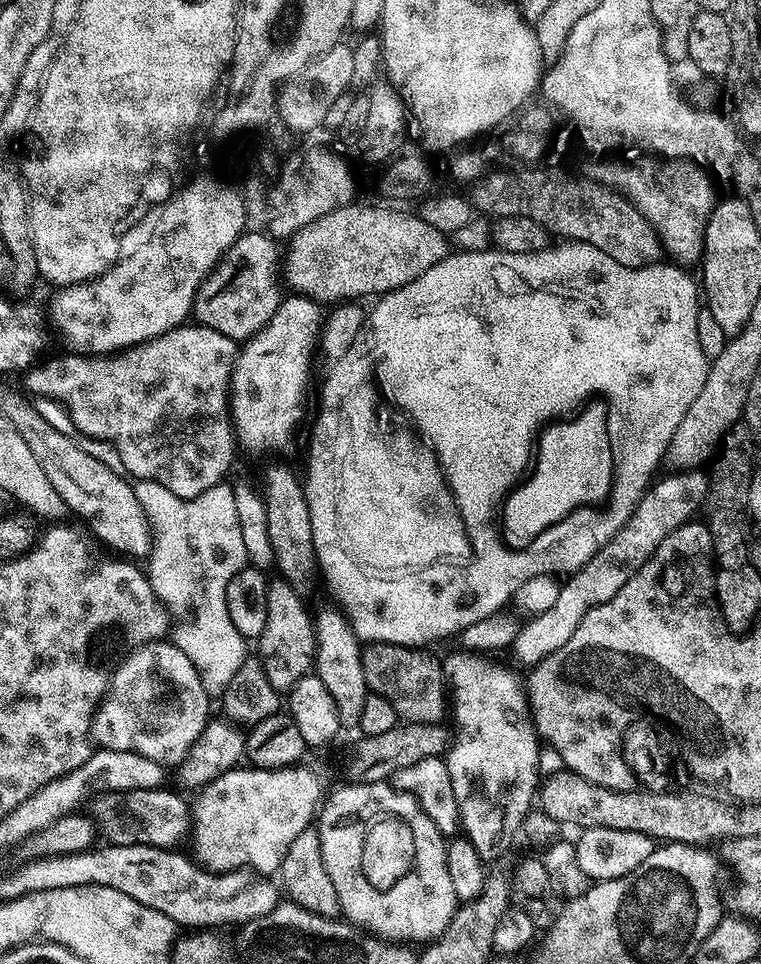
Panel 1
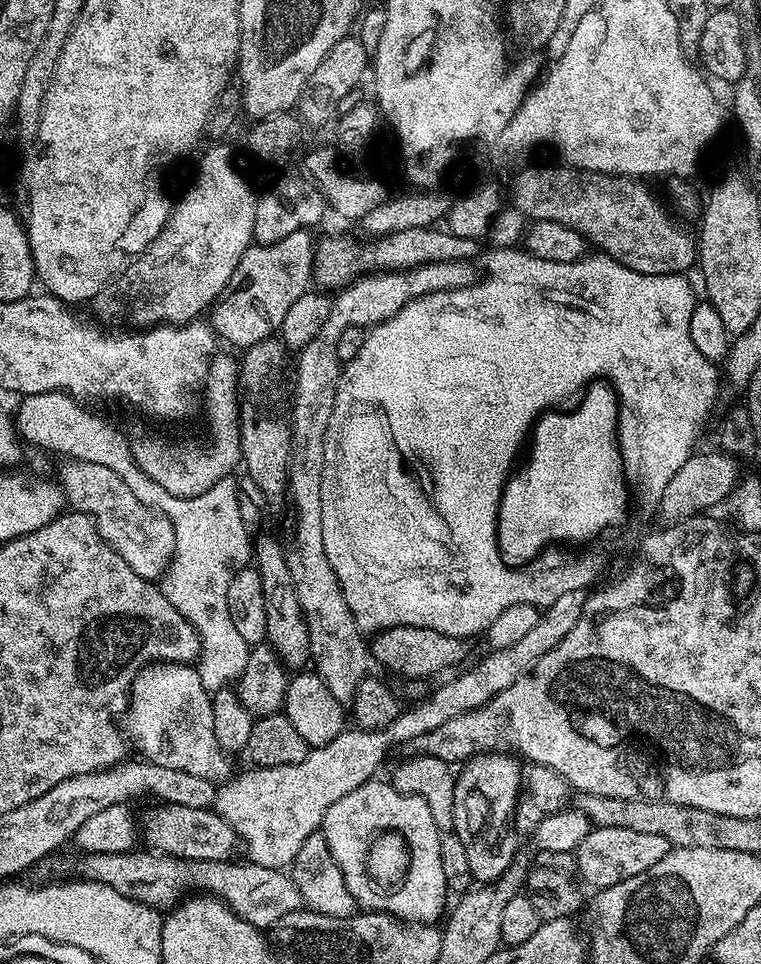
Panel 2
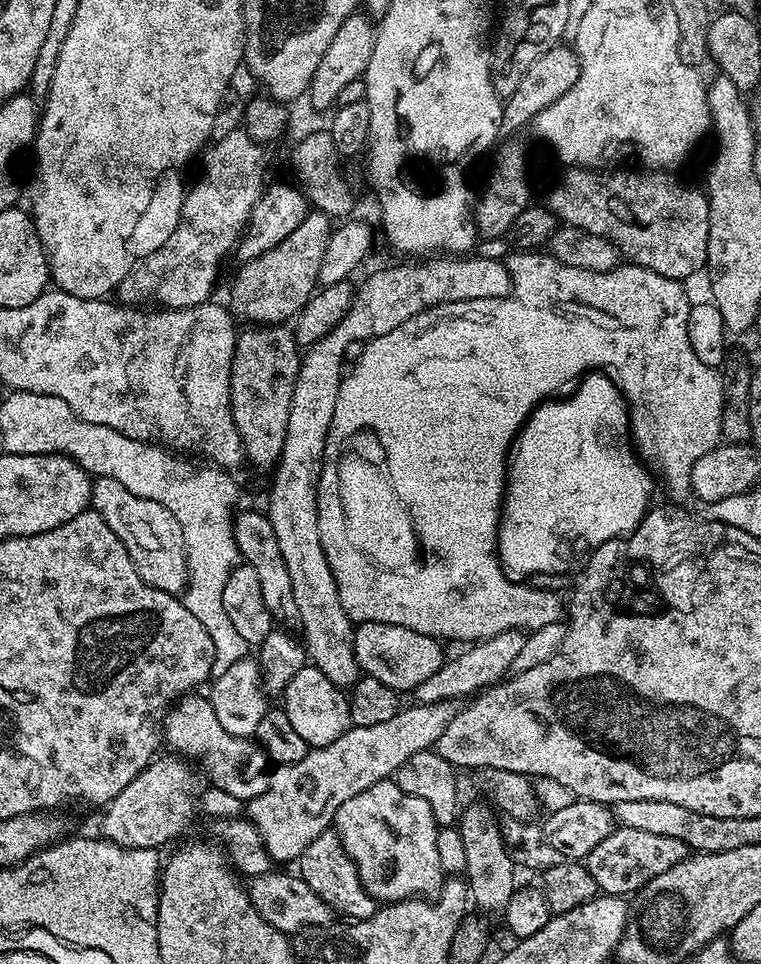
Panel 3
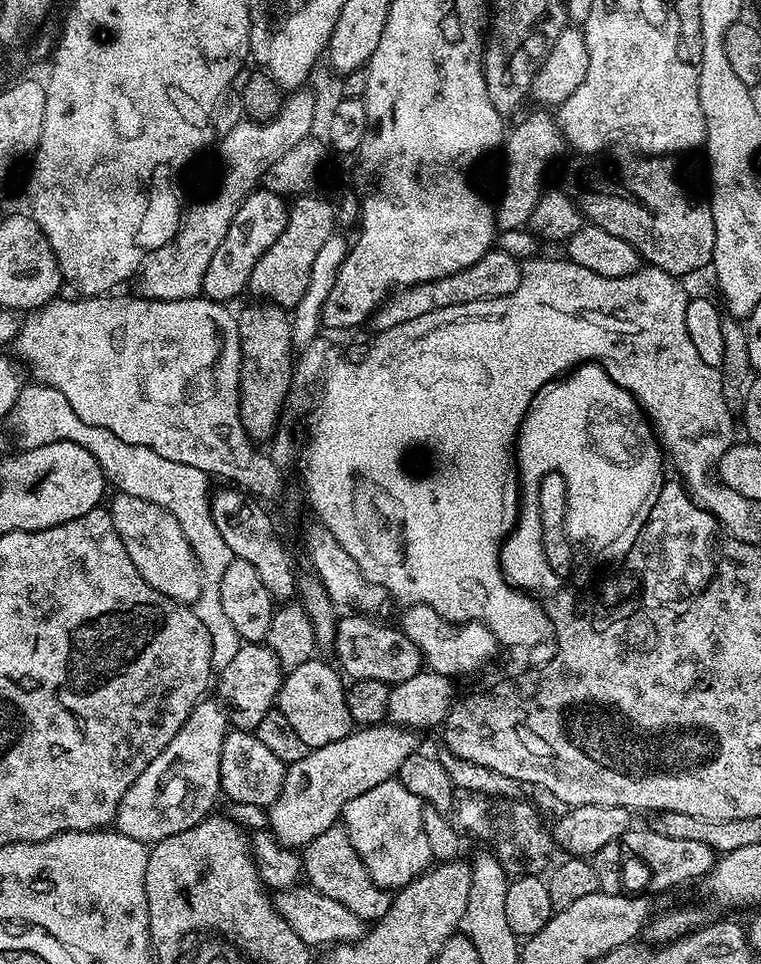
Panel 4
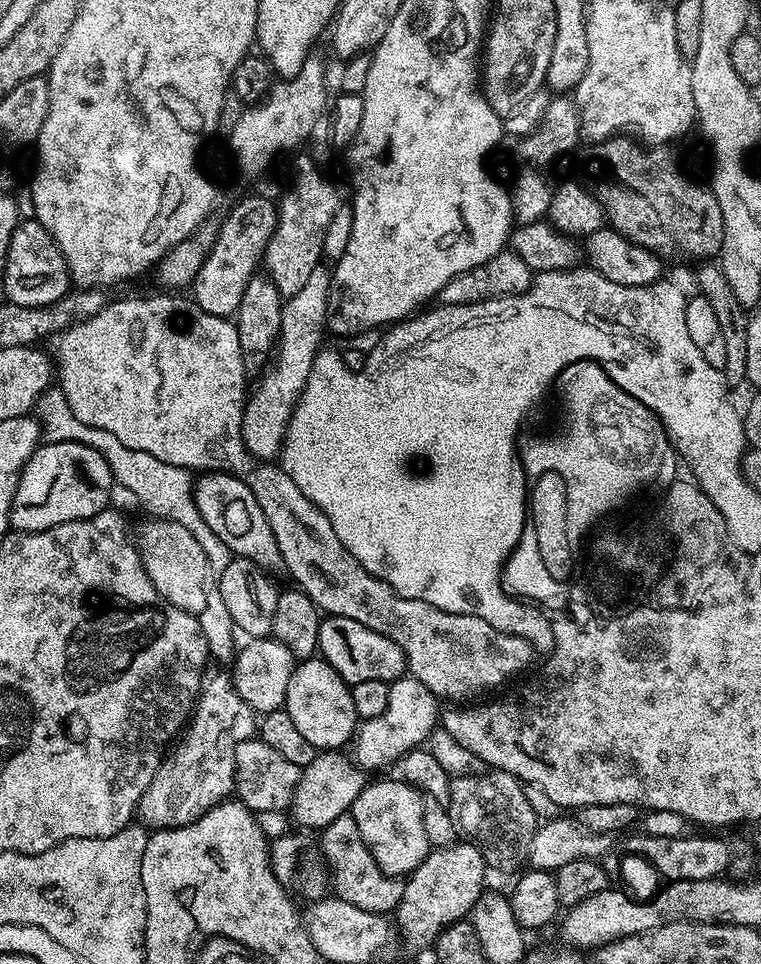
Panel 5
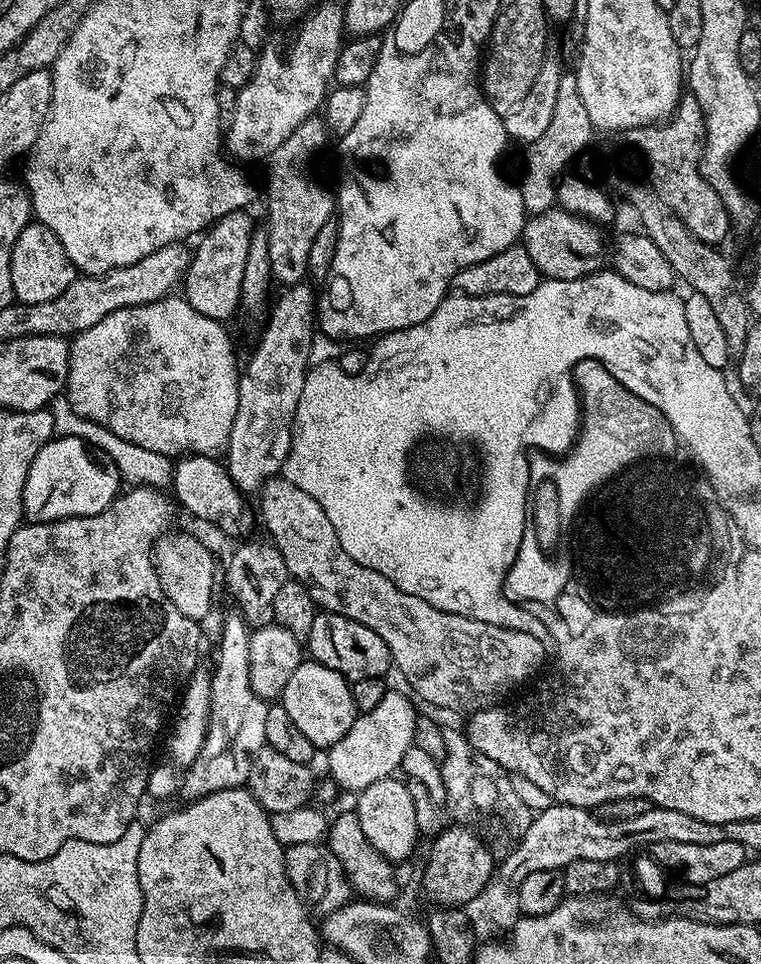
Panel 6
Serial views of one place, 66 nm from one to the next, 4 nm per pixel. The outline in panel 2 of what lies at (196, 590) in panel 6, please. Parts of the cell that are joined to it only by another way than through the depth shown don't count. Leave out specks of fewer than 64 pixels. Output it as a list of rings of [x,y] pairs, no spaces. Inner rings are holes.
[[[71,458],[63,461],[60,468],[58,483],[64,490],[67,503],[77,512],[84,512],[91,516],[98,526],[98,534],[118,554],[122,554],[122,562],[138,574],[138,578],[156,582],[163,577],[168,570],[168,563],[176,547],[174,546],[174,526],[156,508],[146,506],[146,502],[138,502],[114,474],[106,466],[98,466],[98,462],[86,462],[85,460],[74,460]]]

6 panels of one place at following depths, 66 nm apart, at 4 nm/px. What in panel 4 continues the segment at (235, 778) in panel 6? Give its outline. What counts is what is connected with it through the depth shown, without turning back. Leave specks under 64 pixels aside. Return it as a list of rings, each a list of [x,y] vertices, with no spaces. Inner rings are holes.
[[[205,698],[197,704],[166,750],[162,750],[162,754],[138,774],[134,786],[126,790],[116,811],[115,831],[151,846],[174,834],[182,834],[182,830],[190,830],[190,826],[198,826],[198,822],[213,815],[215,808],[212,807],[222,796],[222,746],[230,734],[229,713],[223,703],[213,700]]]

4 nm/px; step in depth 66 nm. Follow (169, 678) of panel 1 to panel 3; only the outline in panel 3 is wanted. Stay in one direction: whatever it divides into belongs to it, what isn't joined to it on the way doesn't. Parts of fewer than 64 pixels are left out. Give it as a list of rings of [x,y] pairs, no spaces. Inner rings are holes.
[[[189,694],[187,696],[179,697],[179,699],[177,699],[175,703],[173,703],[171,707],[167,709],[166,715],[163,717],[163,720],[162,720],[163,743],[167,745],[167,747],[169,744],[169,746],[173,748],[173,749],[169,748],[171,749],[173,753],[183,754],[185,757],[188,757],[188,758],[193,758],[192,756],[200,756],[201,762],[204,763],[205,769],[203,768],[203,771],[206,773],[206,776],[207,776],[206,771],[208,771],[208,776],[210,779],[212,779],[212,780],[209,780],[211,787],[217,788],[218,790],[226,790],[226,794],[234,794],[234,798],[238,798],[239,800],[243,800],[245,802],[249,800],[253,800],[254,798],[258,798],[268,788],[268,777],[270,775],[270,761],[268,759],[267,754],[264,753],[263,750],[261,750],[261,748],[257,745],[255,739],[246,738],[246,737],[232,737],[230,734],[228,734],[226,730],[222,728],[221,723],[218,722],[218,718],[215,717],[214,709],[211,706],[209,697],[204,694],[202,694],[202,696],[196,696],[196,695],[200,695],[200,694]]]

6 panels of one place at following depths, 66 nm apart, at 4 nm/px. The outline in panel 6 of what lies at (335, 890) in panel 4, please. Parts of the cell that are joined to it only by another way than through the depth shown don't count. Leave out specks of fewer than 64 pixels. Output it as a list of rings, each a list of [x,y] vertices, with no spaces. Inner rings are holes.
[[[348,810],[329,823],[326,846],[332,851],[334,858],[342,862],[342,870],[357,897],[374,900],[378,904],[396,902],[399,901],[396,899],[399,898],[400,891],[412,884],[411,863],[387,860],[382,853],[374,850],[362,830],[362,822],[358,822],[355,811]]]

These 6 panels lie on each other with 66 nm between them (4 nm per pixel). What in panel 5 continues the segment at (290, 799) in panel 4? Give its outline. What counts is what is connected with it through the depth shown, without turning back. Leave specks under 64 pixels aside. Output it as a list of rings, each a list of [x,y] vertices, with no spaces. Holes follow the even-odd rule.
[[[336,750],[321,751],[314,758],[314,762],[307,764],[301,771],[300,781],[294,790],[290,805],[291,819],[295,823],[297,820],[301,829],[323,830],[327,824],[334,822],[334,818],[345,815],[363,790],[366,783],[365,773],[351,762],[345,760],[344,764],[340,755]]]

